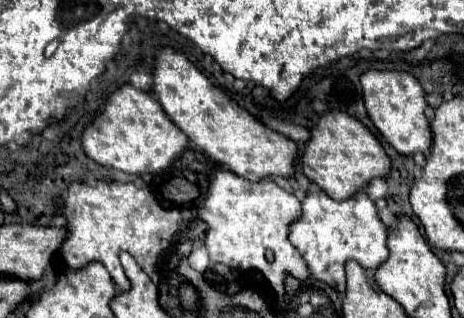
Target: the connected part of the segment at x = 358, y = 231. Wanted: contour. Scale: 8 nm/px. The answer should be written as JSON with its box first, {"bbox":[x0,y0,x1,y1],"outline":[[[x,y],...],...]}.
{"bbox":[289,191,387,291],"outline":[[[313,191],[307,193],[301,205],[301,217],[289,227],[289,241],[303,255],[315,279],[331,285],[337,291],[345,291],[347,259],[355,259],[367,269],[377,269],[387,259],[387,227],[377,217],[375,203],[365,191],[359,191],[345,201],[335,201],[325,191]]]}

